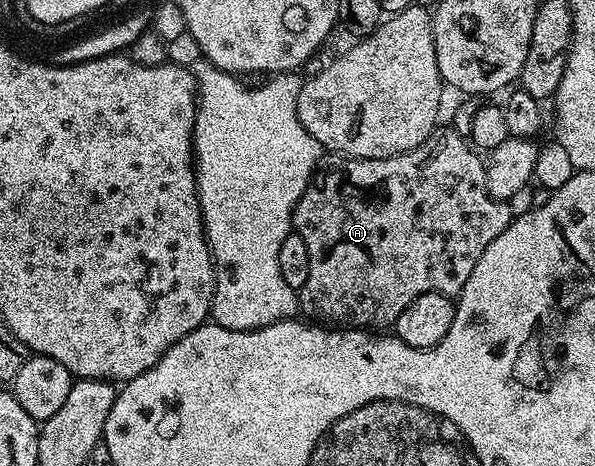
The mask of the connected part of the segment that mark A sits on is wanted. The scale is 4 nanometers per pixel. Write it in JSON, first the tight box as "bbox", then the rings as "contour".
{"bbox":[293,125,513,329],"contour":[[[448,125],[444,129],[436,129],[420,147],[407,151],[404,155],[390,155],[384,159],[352,159],[338,153],[327,153],[320,158],[315,174],[311,177],[311,184],[297,201],[293,212],[294,234],[305,241],[309,249],[309,281],[297,292],[299,297],[299,311],[315,321],[322,321],[327,325],[338,325],[343,329],[387,329],[401,317],[401,313],[421,293],[436,291],[442,295],[458,296],[465,281],[473,273],[473,265],[485,253],[487,246],[493,242],[502,231],[509,226],[513,218],[513,207],[510,202],[495,199],[487,188],[487,169],[480,152],[472,147],[464,136],[456,133],[454,126]]]}

